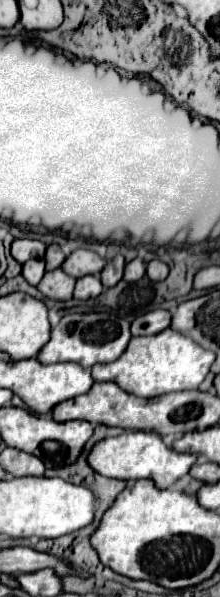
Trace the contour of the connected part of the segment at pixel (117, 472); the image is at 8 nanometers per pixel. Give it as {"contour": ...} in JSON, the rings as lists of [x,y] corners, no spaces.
{"contour":[[[129,430],[121,436],[105,438],[89,454],[89,464],[95,472],[107,478],[119,478],[119,480],[139,480],[139,478],[151,478],[155,480],[157,488],[165,490],[173,486],[179,478],[187,476],[191,466],[197,462],[197,456],[193,454],[183,454],[173,450],[163,442],[163,438],[155,432],[135,432]]]}

